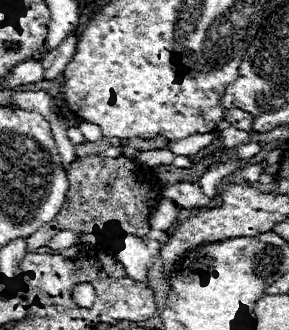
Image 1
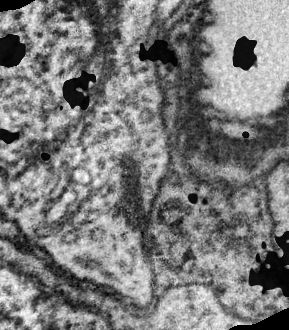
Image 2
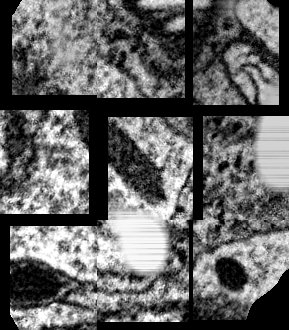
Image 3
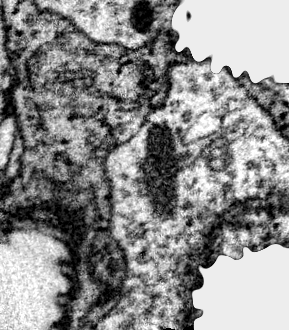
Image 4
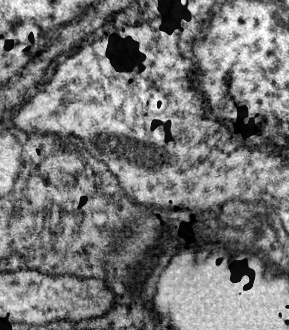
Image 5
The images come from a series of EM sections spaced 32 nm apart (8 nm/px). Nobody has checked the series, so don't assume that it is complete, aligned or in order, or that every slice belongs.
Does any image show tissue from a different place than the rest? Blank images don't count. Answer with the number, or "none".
1

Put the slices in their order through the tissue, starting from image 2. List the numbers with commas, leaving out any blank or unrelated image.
2, 5, 4, 3

